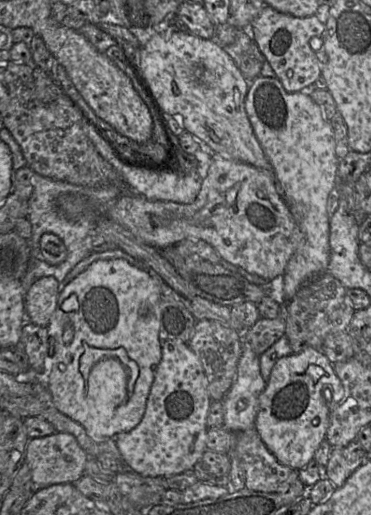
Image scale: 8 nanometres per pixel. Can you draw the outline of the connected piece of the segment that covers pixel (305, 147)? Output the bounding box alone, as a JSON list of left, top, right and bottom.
[245,76,340,303]

